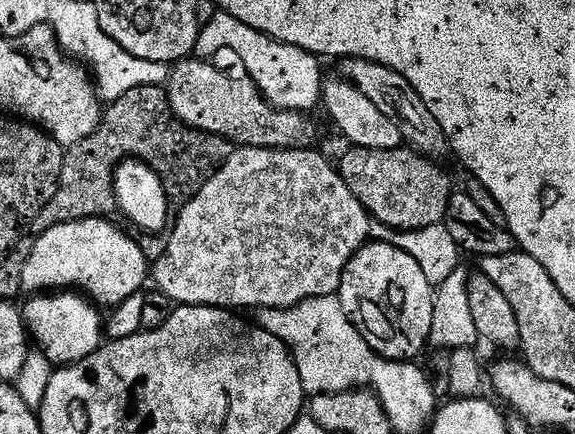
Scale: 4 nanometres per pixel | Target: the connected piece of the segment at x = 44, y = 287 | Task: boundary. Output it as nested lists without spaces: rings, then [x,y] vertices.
[[[105,217],[71,220],[67,223],[57,224],[47,233],[36,236],[33,240],[31,257],[23,265],[22,292],[49,293],[54,289],[76,289],[84,293],[98,308],[112,309],[118,307],[127,297],[138,294],[142,290],[145,279],[150,278],[151,263],[145,259],[143,249],[138,240],[129,236],[127,232],[120,231]]]

